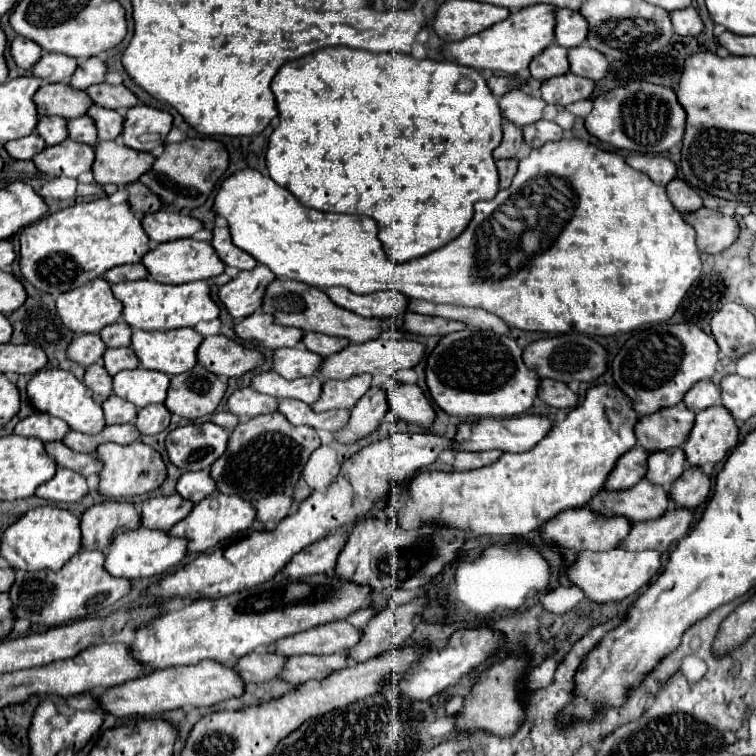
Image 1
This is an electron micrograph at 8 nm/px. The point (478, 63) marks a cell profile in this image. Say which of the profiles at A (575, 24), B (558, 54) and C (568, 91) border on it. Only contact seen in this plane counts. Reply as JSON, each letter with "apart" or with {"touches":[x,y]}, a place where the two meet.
{"A":{"touches":[552,24]},"B":{"touches":[537,54]},"C":"apart"}

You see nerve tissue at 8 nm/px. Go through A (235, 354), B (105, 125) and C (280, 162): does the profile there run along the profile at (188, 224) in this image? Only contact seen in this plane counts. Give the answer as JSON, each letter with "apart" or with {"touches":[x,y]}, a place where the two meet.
{"A":"apart","B":"apart","C":"apart"}

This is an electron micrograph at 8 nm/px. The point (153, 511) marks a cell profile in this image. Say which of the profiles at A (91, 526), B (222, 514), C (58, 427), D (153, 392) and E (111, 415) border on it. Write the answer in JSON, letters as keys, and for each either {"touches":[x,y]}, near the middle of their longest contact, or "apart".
{"A":{"touches":[139,517]},"B":{"touches":[182,518]},"C":"apart","D":"apart","E":"apart"}

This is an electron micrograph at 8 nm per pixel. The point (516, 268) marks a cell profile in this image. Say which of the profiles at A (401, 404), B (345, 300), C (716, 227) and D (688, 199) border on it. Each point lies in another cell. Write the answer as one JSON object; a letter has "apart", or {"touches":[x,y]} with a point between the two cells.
{"A":"apart","B":{"touches":[368,292]},"C":{"touches":[694,233]},"D":{"touches":[671,201]}}

